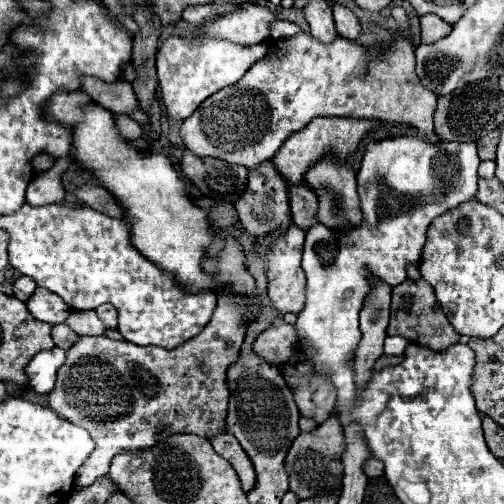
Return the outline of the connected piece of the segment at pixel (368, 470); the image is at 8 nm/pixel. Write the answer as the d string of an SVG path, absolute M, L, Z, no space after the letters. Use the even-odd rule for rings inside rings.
M369 458L365 462L365 474L369 478L377 478L377 476L383 476L383 462L377 460L377 458Z

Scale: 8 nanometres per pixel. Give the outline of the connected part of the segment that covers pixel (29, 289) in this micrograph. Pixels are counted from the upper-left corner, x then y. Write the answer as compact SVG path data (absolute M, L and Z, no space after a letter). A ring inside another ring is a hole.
M21 276L21 278L17 278L17 282L13 284L13 296L19 298L19 300L23 300L23 302L27 302L35 288L37 288L37 284L33 284L33 280L29 280L27 276Z

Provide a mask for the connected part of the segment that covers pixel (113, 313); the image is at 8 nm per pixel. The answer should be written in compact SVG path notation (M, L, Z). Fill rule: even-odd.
M101 304L95 308L97 316L101 318L101 322L109 328L117 328L117 310L113 308L113 304Z

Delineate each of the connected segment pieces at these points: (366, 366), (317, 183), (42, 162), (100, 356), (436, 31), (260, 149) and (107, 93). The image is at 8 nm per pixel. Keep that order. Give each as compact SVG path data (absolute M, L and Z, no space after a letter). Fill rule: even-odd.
M375 280L375 288L369 294L365 308L361 310L361 332L363 338L355 350L355 384L365 388L371 380L373 364L383 354L383 340L389 322L389 302L391 302L391 288L381 280Z
M323 160L313 166L307 176L307 184L317 192L319 198L319 212L317 220L337 232L349 230L349 226L357 226L361 222L361 212L359 212L359 196L357 196L357 184L355 184L355 174L351 166L341 166L333 160Z
M39 154L39 156L33 158L33 168L35 168L35 172L45 172L45 170L49 170L53 166L53 162L55 162L53 156Z
M227 290L219 294L217 308L213 312L211 322L203 328L203 332L175 350L165 350L157 346L137 346L127 340L111 340L107 336L85 336L79 338L65 354L65 364L57 372L55 388L49 392L49 408L53 408L59 416L69 420L75 426L85 428L95 440L95 450L77 470L75 488L85 488L93 484L93 480L105 476L109 472L113 456L119 452L137 452L157 446L163 438L171 434L197 434L201 438L213 438L225 432L227 418L227 402L229 402L229 386L227 386L227 368L237 360L243 338L243 314L247 310L247 302L241 296L235 296Z
M425 14L421 16L421 42L423 44L433 44L441 38L445 38L451 32L451 26L443 22L435 14Z
M395 6L391 16L399 22L401 34L395 36L387 48L365 48L345 38L337 38L333 44L325 46L317 44L317 40L305 32L273 42L273 54L269 58L253 64L237 84L209 96L193 116L181 124L185 146L201 158L211 156L251 170L269 160L289 134L307 126L315 116L405 122L425 136L433 134L437 96L421 86L415 74L415 48L407 34L407 12Z
M87 76L81 82L81 88L99 104L109 108L113 114L131 114L140 108L139 101L133 91L132 85L125 80L117 82L101 82L97 78Z

